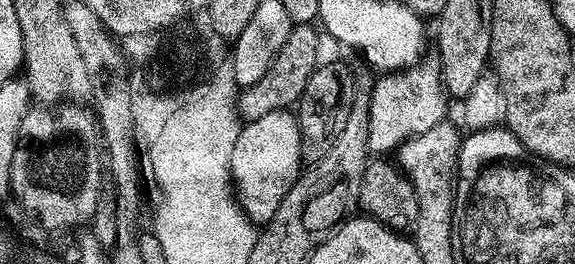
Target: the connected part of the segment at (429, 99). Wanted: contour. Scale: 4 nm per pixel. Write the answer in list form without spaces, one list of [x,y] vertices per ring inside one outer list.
[[[417,71],[392,73],[384,75],[373,87],[368,98],[368,151],[372,155],[388,155],[388,152],[399,150],[400,146],[445,124],[442,82],[439,76],[423,77]]]

